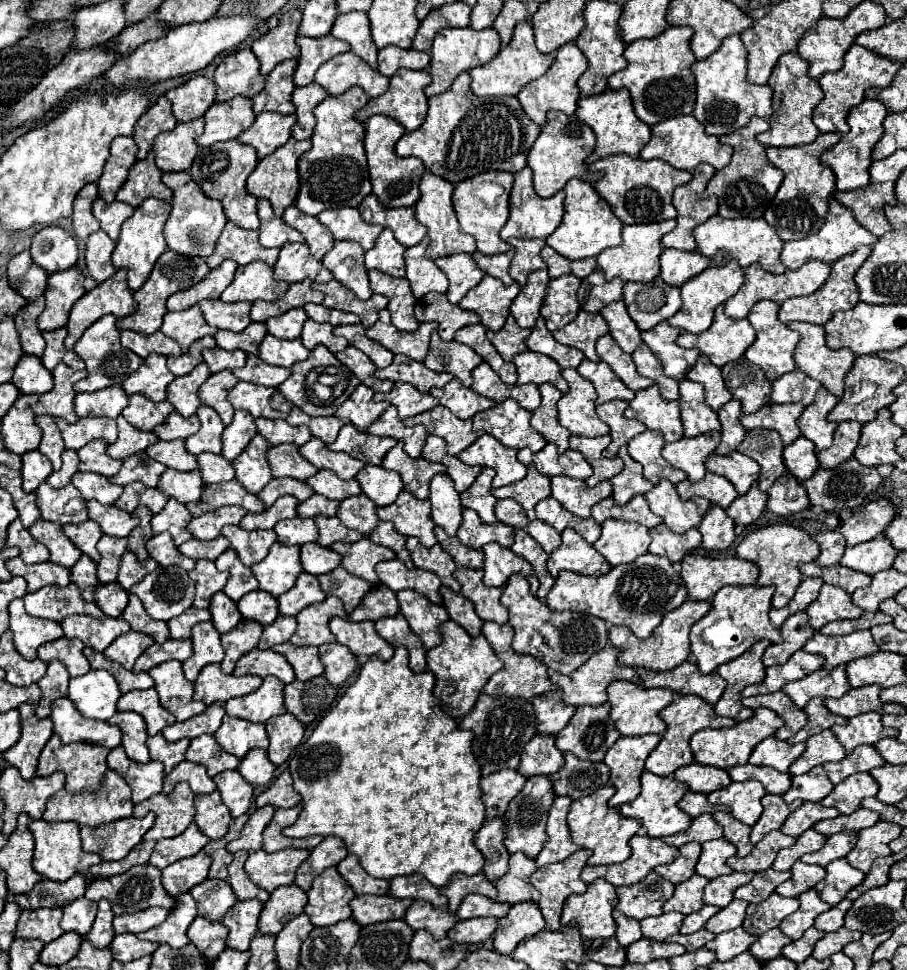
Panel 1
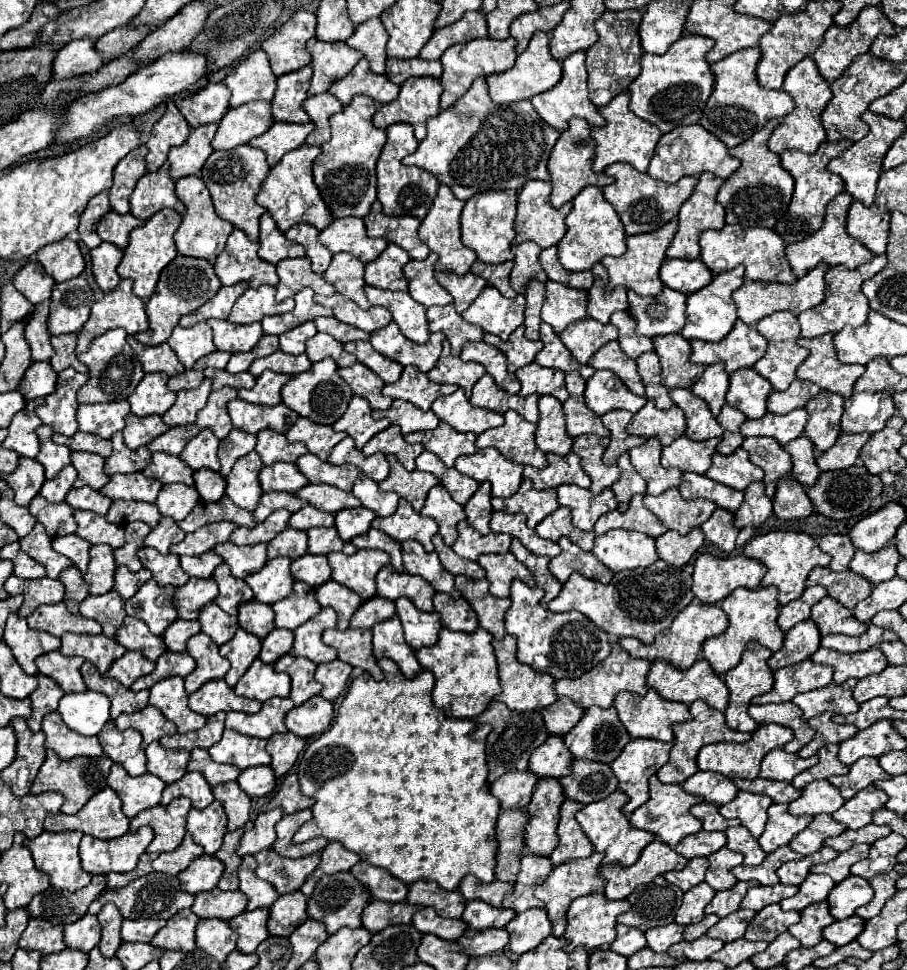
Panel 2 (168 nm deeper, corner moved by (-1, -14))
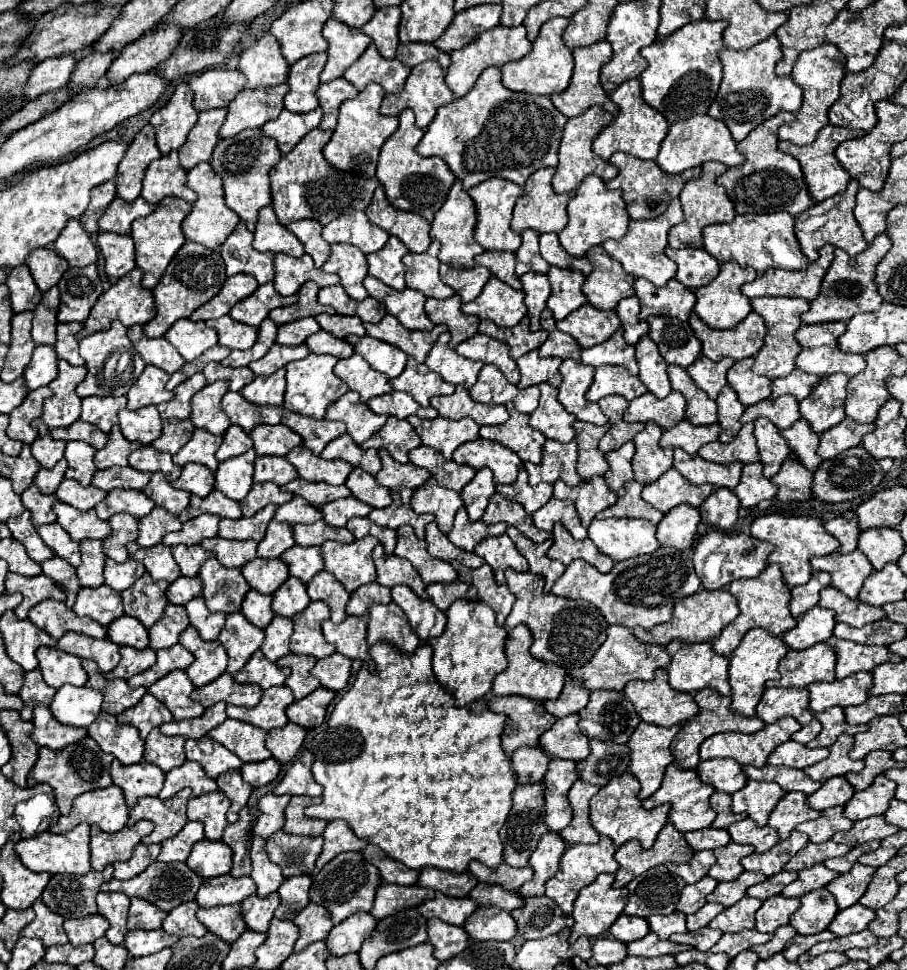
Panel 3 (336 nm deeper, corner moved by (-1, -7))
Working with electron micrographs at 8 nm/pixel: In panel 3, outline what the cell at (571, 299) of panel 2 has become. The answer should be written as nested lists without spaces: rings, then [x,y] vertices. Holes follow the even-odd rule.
[[[550,267],[548,279],[552,285],[552,295],[548,299],[548,307],[554,313],[554,319],[560,321],[568,317],[572,311],[588,303],[588,299],[582,295],[582,285],[584,285],[584,275],[574,269],[560,269],[560,267]]]

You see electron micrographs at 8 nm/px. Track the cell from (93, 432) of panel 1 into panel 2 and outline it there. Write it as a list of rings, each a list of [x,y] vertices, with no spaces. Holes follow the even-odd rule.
[[[76,432],[74,436],[62,436],[62,434],[54,434],[52,440],[56,444],[64,444],[68,446],[72,452],[94,452],[100,454],[104,458],[108,458],[112,454],[112,442],[98,438],[96,434],[88,434],[88,432]]]

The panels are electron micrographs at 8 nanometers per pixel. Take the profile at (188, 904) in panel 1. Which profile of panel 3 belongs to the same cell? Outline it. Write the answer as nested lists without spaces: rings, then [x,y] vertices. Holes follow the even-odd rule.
[[[188,901],[188,903],[180,903],[178,907],[174,907],[168,917],[162,923],[162,929],[168,931],[170,935],[176,937],[202,937],[208,933],[206,925],[202,925],[196,919],[196,911],[198,911],[198,903],[196,901]]]

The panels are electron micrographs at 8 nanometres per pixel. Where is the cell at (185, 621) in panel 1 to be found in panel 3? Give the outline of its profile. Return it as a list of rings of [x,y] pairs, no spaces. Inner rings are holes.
[[[168,605],[164,609],[164,615],[148,629],[148,637],[150,643],[148,647],[158,651],[158,649],[166,649],[178,643],[180,633],[190,625],[186,609],[182,605]]]

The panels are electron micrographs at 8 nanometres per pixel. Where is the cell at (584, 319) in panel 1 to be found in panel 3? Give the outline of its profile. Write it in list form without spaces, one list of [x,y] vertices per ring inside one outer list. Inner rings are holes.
[[[586,303],[578,311],[572,311],[566,319],[556,321],[556,325],[560,331],[572,335],[578,345],[586,349],[604,343],[620,327],[620,319],[614,309],[600,311]]]

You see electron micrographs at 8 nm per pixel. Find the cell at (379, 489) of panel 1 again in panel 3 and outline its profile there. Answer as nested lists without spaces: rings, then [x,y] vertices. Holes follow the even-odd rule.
[[[360,467],[348,475],[344,485],[350,489],[350,493],[356,499],[360,499],[362,503],[366,503],[374,509],[382,509],[382,507],[390,505],[390,491],[384,489],[382,485],[378,485],[374,475],[362,471]]]

